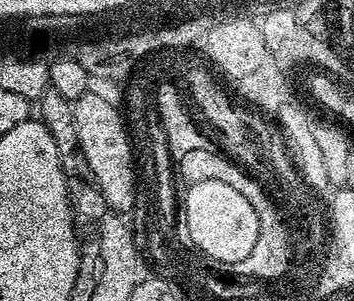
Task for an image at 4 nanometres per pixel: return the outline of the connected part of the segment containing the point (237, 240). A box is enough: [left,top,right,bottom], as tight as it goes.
[183,180,259,265]

